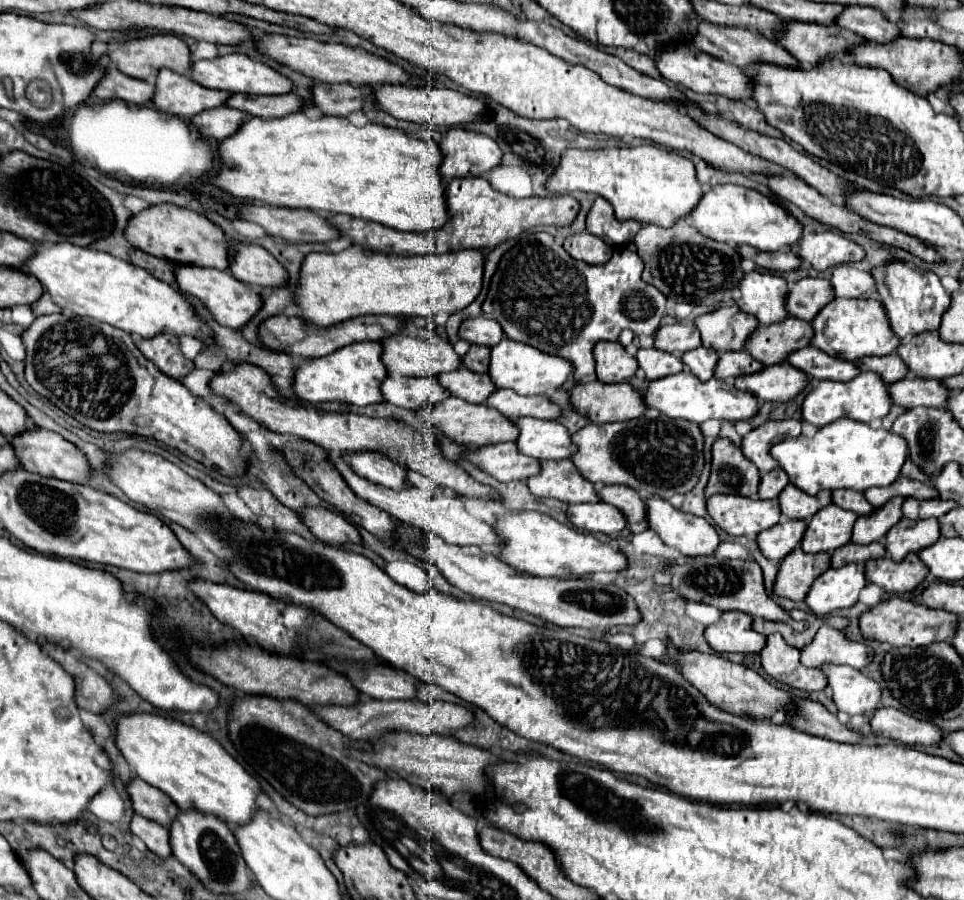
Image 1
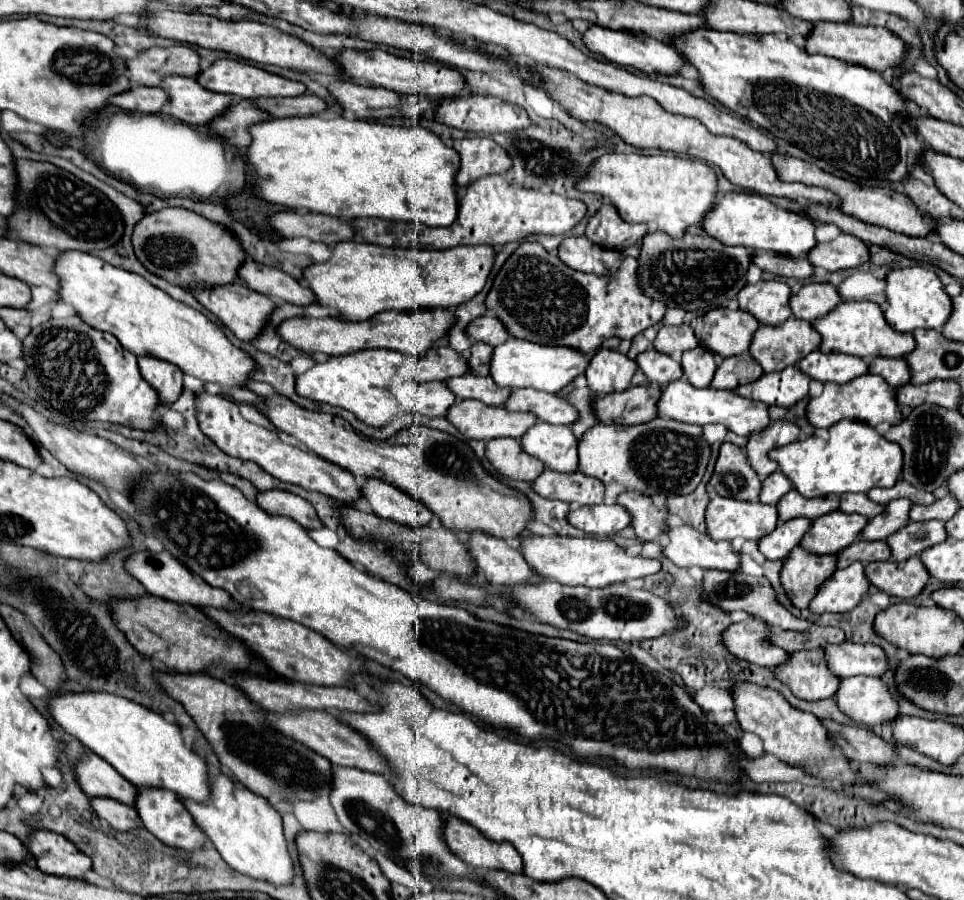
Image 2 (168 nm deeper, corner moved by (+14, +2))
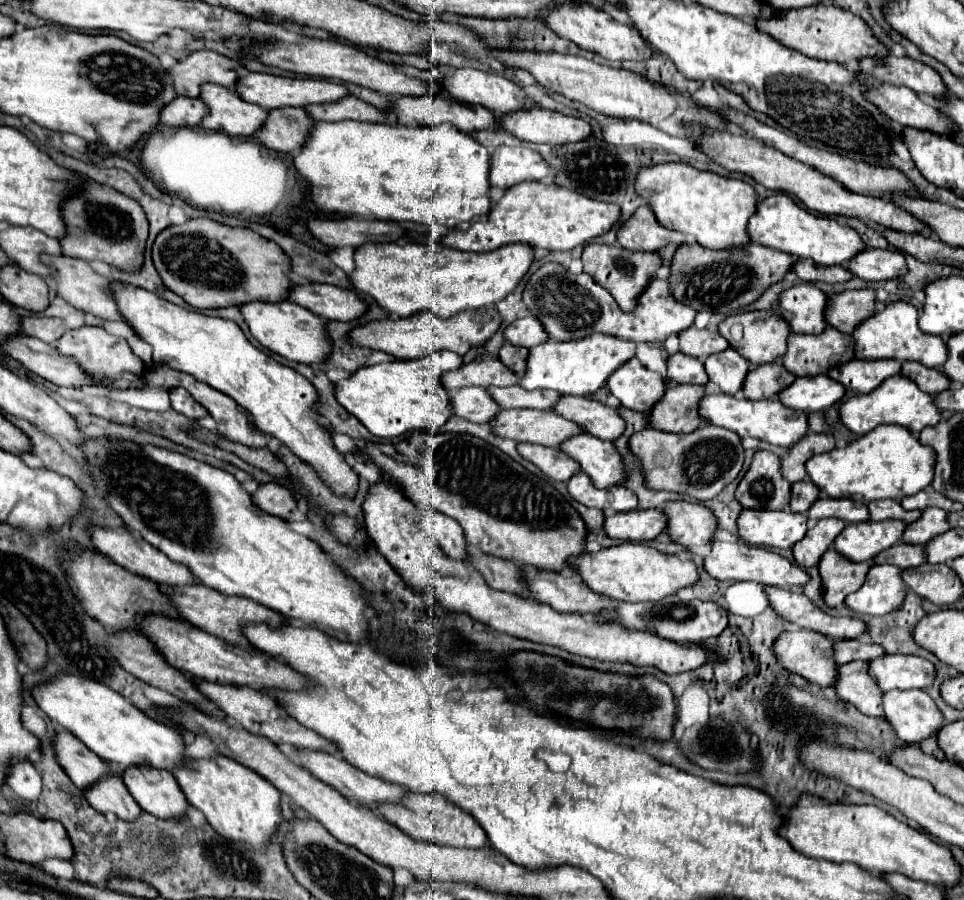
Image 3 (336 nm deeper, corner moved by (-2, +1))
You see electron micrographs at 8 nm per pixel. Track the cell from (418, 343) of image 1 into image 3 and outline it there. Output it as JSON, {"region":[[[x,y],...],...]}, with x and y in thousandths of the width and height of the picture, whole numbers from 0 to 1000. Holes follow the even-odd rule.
{"region":[[[496,393],[490,402],[479,404],[469,413],[461,413],[459,427],[465,436],[471,436],[479,429],[531,429],[537,424],[537,418],[531,416],[517,398]]]}

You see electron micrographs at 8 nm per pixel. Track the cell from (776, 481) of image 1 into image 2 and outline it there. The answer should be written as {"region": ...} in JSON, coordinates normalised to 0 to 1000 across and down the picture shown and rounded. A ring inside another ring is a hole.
{"region":[[[801,526],[793,537],[790,537],[790,548],[788,548],[788,557],[790,559],[799,559],[805,561],[817,546],[822,543],[820,532],[813,526]]]}

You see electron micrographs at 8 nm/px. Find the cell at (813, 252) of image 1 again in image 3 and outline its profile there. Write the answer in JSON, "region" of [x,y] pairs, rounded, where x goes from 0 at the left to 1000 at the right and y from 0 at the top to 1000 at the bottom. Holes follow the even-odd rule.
{"region":[[[898,276],[876,293],[886,307],[907,313],[923,311],[940,304],[938,282],[925,276]]]}

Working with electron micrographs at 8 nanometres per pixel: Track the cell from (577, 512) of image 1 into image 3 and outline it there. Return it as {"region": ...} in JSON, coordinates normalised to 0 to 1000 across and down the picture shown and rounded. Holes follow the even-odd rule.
{"region":[[[654,567],[635,571],[627,578],[627,591],[639,600],[668,602],[680,598],[691,587],[691,573],[685,567]]]}

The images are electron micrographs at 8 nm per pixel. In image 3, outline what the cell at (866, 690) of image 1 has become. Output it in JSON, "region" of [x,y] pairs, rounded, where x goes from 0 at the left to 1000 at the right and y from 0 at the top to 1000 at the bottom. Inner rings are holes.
{"region":[[[959,767],[917,769],[915,787],[919,800],[936,824],[954,824],[967,820],[979,804],[975,789]]]}

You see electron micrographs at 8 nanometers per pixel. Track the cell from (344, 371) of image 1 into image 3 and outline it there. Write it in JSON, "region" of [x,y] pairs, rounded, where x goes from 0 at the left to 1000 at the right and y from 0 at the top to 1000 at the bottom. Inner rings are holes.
{"region":[[[450,391],[429,400],[407,400],[388,407],[376,407],[363,420],[344,424],[346,440],[363,460],[367,460],[388,484],[409,487],[423,478],[442,478],[452,482],[467,464],[465,436],[456,418],[463,411],[479,407],[479,398],[471,391]]]}

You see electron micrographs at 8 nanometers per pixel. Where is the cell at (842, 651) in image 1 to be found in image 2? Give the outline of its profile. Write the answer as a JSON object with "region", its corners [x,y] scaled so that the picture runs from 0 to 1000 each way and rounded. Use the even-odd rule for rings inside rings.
{"region":[[[873,714],[871,719],[855,719],[859,728],[859,741],[871,752],[915,752],[921,746],[921,730],[911,717]]]}

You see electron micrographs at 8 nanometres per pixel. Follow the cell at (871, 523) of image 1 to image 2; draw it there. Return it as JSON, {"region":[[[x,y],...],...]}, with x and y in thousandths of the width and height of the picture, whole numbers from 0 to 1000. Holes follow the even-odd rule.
{"region":[[[929,554],[921,561],[921,568],[917,568],[917,572],[902,577],[900,586],[896,586],[896,599],[898,601],[917,601],[921,599],[925,592],[929,592],[932,588],[936,588],[938,583],[944,581],[944,563],[946,559],[942,554]]]}

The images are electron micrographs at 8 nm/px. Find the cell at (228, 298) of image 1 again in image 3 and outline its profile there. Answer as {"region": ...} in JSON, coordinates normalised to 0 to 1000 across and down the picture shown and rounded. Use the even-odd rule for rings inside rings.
{"region":[[[299,333],[257,336],[257,338],[249,338],[249,347],[251,347],[255,360],[259,362],[261,373],[274,387],[278,387],[299,400],[326,407],[342,393],[342,382],[340,382],[342,376],[336,369],[336,358],[328,349],[324,349],[322,344],[317,344],[305,336],[299,336]]]}

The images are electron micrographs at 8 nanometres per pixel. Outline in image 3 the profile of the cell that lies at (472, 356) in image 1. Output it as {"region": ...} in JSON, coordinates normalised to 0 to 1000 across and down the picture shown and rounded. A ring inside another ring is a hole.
{"region":[[[523,382],[519,387],[519,393],[517,393],[519,402],[525,407],[525,409],[531,409],[531,413],[535,413],[535,418],[539,418],[544,413],[544,404],[546,404],[546,398],[548,398],[548,389],[546,387],[537,387],[537,384],[531,384],[531,382]]]}

